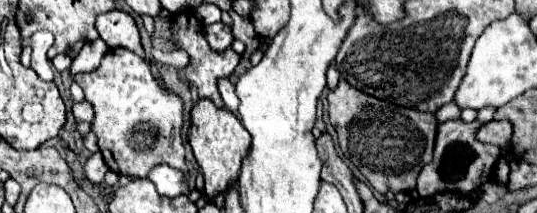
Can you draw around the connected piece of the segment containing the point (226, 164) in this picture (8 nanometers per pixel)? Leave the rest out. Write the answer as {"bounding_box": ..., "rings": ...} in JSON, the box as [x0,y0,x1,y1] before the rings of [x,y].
{"bounding_box":[188,99,250,197],"rings":[[[198,99],[190,109],[188,143],[204,173],[206,195],[214,197],[216,193],[226,193],[234,177],[238,177],[242,159],[246,157],[246,151],[250,147],[250,133],[242,127],[240,119],[226,107],[216,107],[214,103],[210,103],[210,99]]]}

